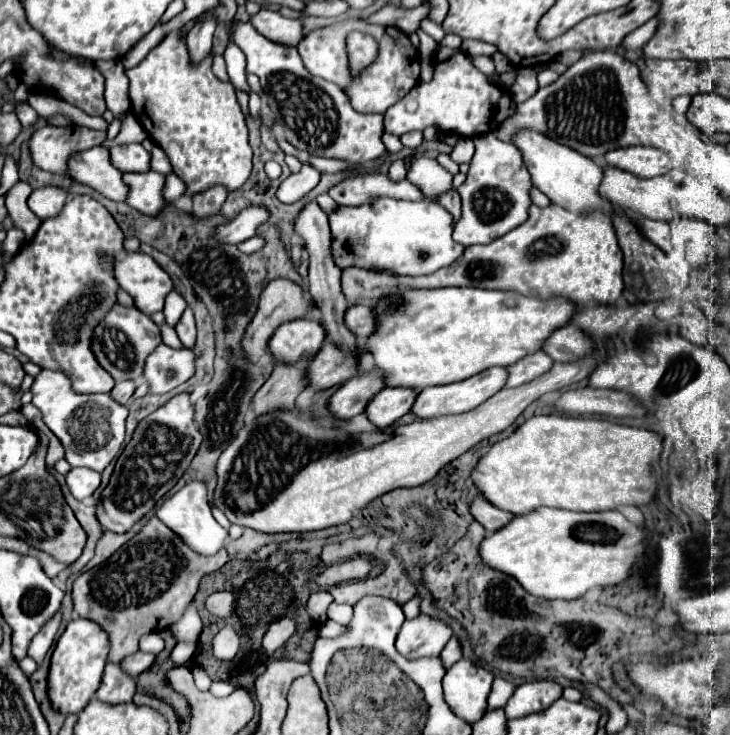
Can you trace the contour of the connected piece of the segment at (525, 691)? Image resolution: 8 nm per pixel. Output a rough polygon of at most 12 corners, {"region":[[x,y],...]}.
{"region":[[554,681],[520,685],[504,711],[508,719],[548,709],[562,697]]}

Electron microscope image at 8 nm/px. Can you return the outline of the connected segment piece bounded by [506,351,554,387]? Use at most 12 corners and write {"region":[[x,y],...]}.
{"region":[[532,353],[510,369],[506,387],[520,387],[548,373],[554,361]]}

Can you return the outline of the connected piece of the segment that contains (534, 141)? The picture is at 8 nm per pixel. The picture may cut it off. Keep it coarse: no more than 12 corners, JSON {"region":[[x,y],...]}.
{"region":[[532,129],[512,145],[552,203],[574,213],[612,205],[602,167]]}

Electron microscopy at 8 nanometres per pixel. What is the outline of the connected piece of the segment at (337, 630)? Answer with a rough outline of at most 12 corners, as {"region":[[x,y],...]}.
{"region":[[332,620],[325,621],[319,629],[319,638],[334,638],[346,627]]}

